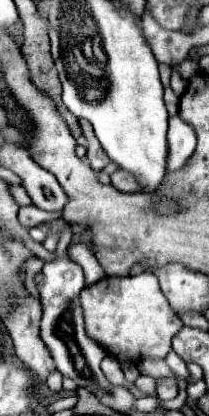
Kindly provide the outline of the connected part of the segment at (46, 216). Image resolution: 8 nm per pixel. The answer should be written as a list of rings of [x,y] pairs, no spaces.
[[[20,206],[20,212],[18,212],[18,220],[22,226],[26,228],[32,228],[32,226],[38,226],[42,222],[50,222],[50,220],[56,220],[60,218],[62,214],[60,212],[44,212],[36,206]]]

